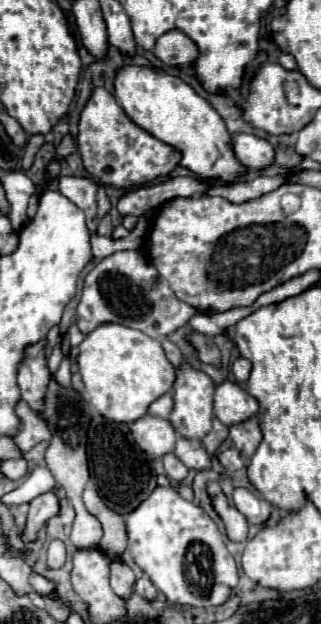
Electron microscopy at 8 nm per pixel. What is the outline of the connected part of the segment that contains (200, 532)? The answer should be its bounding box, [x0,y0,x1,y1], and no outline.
[125,486,237,606]

